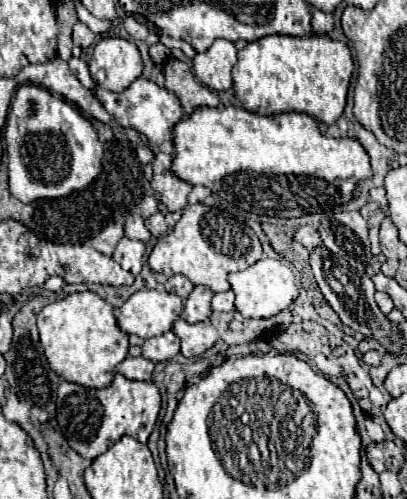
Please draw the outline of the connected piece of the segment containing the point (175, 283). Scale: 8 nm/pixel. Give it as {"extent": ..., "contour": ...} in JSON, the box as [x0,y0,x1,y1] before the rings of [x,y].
{"extent":[164,274,194,300],"contour":[[[176,274],[176,276],[168,278],[168,282],[166,282],[164,286],[166,286],[166,290],[168,290],[168,292],[174,292],[174,294],[182,296],[184,300],[188,298],[188,294],[190,294],[190,292],[192,292],[192,288],[194,288],[194,284],[192,284],[186,276],[180,276],[180,274]]]}

